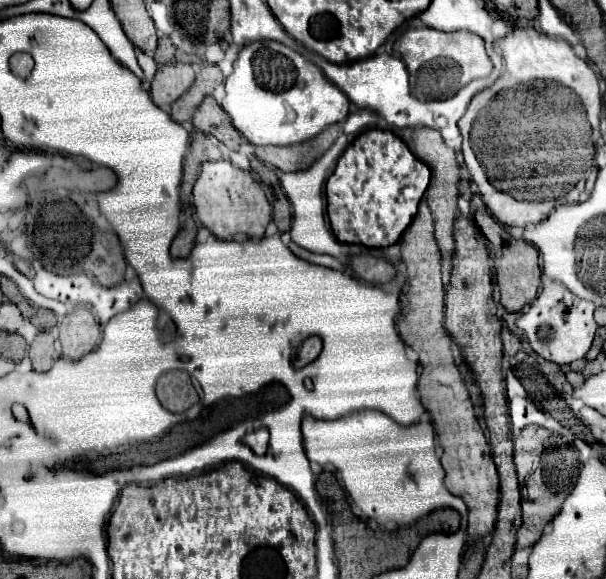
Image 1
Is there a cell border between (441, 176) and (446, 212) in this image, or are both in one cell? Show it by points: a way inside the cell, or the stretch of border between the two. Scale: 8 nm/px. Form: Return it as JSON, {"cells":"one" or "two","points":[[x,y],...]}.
{"cells":"one","points":[[450,205]]}

